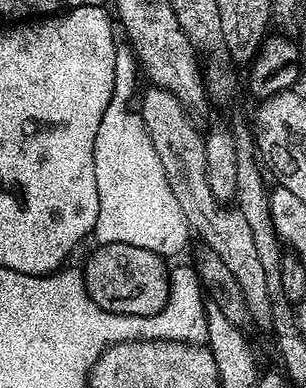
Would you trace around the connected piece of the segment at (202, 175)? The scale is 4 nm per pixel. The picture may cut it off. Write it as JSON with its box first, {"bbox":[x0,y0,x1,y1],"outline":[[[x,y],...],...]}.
{"bbox":[139,85,272,329],"outline":[[[152,85],[146,88],[139,95],[139,114],[147,129],[147,137],[151,137],[151,145],[155,145],[159,162],[163,164],[163,173],[167,173],[167,185],[171,185],[171,193],[175,193],[175,201],[179,201],[179,209],[183,209],[183,217],[187,217],[190,232],[194,236],[201,235],[201,243],[217,253],[227,265],[236,284],[242,289],[243,300],[246,301],[252,322],[259,323],[265,329],[272,328],[272,303],[268,296],[266,273],[259,261],[251,228],[236,206],[223,205],[222,200],[211,193],[211,185],[207,185],[205,135],[197,132],[197,127],[193,124],[196,122],[185,106],[174,95],[167,93],[167,89]]]}

